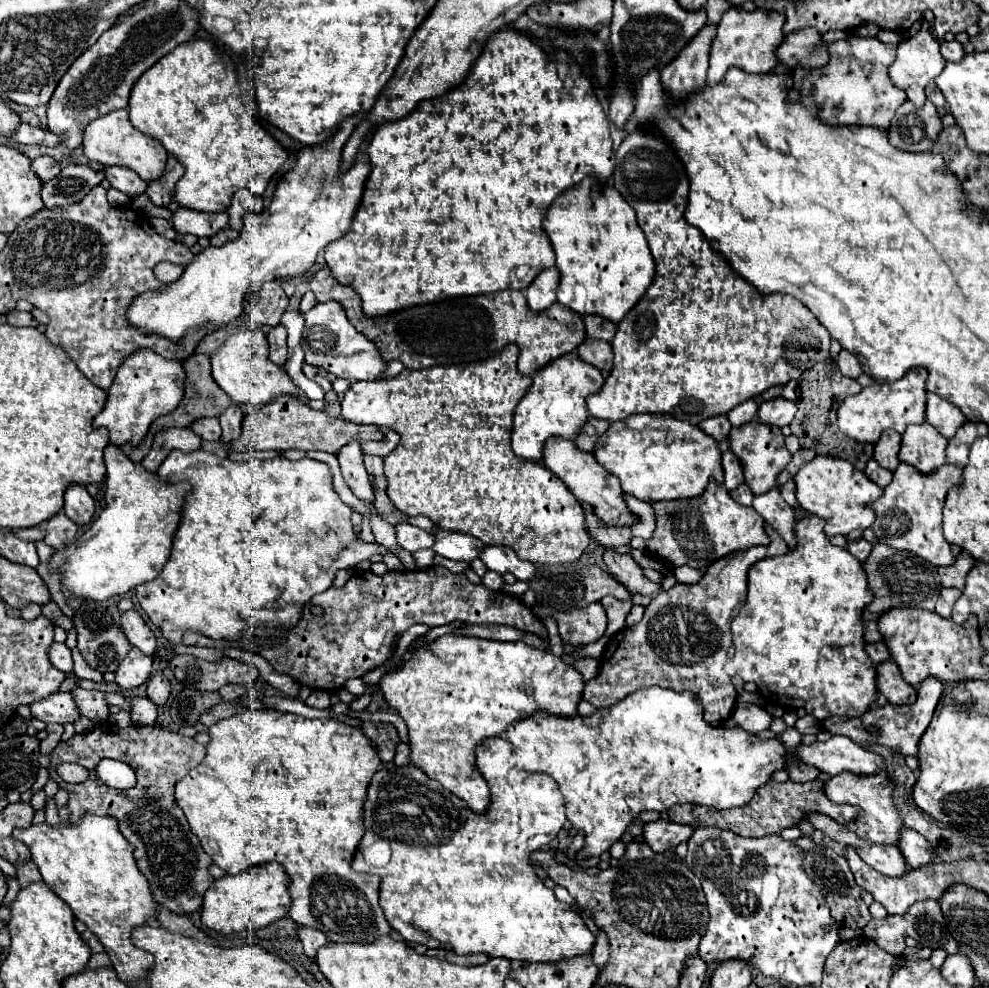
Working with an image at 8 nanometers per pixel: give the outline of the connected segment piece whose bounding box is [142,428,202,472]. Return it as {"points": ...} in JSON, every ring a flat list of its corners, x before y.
{"points":[[168,428,168,430,160,430,156,434,156,440,152,444,152,450,148,452,148,456,142,460,142,466,150,472,158,470,158,466,166,460,166,456,172,450,180,450,180,452,194,452,202,446,202,438,198,434,194,434,190,428]]}

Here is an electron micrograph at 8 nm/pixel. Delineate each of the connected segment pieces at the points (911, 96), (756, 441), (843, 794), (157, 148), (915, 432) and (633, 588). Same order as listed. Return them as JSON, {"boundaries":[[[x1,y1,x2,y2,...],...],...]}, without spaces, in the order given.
{"boundaries":[[[924,22,918,34,914,34,910,40,906,40,906,42,902,42,902,44,898,46,896,60,894,60,894,64,890,66,890,78,892,78,892,82,894,82,898,88,904,88,904,92,908,94,908,100,912,100,912,102,920,108,920,106,924,106,924,102,926,102,924,88,928,86,928,82,932,82,932,80,942,72,944,66,946,66,946,60,944,60,942,54,940,54,940,42,930,34,928,24]],[[752,420,740,428,732,428,728,440,730,440,730,450,736,452,736,456,740,456,740,462,744,464,746,482,750,484,754,496,778,488,776,478,784,470,784,466,792,460,792,454,784,446,784,434,780,432,778,426,768,426,768,424,760,424,758,420]],[[840,772,826,782,824,792,826,792,828,800,834,804,852,804,852,806,858,806,862,810,862,814,856,818,856,822,852,826,860,838,874,842,874,844,892,844,892,846,898,844,900,830,902,830,904,822,894,808,894,800,892,800,894,784,886,772,876,772,870,776]],[[114,110,102,118,96,118,84,128,84,154,90,162,100,166,124,166,138,172,146,182,158,180,164,174,168,152,156,138,140,134,128,120,128,110]],[[912,424,902,436,900,460,914,466,922,474,932,474,936,468,946,464,944,450,948,440,932,428,932,424]],[[606,550,604,552,604,564,608,566,608,572,630,592,630,594,644,594,644,596,650,596,650,594,658,594,660,592,660,586,656,582,650,582,644,574,642,574,642,568,634,562,634,558,630,554,618,554,614,550]]]}

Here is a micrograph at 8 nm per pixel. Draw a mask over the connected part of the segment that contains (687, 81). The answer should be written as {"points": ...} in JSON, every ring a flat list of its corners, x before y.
{"points":[[706,24,678,52,676,58,662,68,662,84,664,88,668,88,670,96,682,98,706,86,706,70,714,36,716,36,716,24]]}

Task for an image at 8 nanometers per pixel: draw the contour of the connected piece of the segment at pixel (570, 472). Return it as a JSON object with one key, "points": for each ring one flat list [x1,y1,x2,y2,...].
{"points":[[552,440,552,444,548,444,548,448,544,448,544,466,550,472,554,472,568,486,568,490,576,496,578,502,590,504,602,524,606,524,606,526,632,526,640,520,626,506,624,494,620,488,620,480,616,476,612,476,608,470,600,468,600,464,596,462,596,458,592,454,580,452,574,444,568,444,568,440]]}

